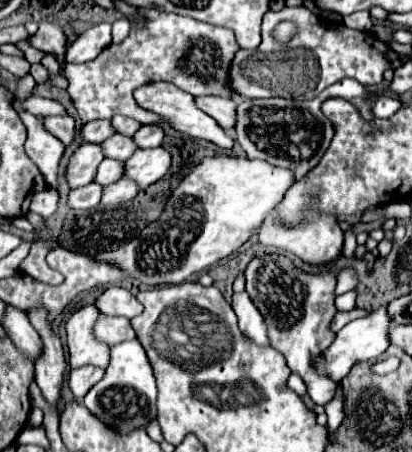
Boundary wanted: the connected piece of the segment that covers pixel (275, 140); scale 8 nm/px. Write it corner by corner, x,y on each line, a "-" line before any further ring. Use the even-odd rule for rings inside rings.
343,79
327,87
311,101
295,101
295,99
281,99
281,97
241,101
237,105
235,137
243,147
243,151
247,153
247,159
263,159
271,165
299,171
297,177
303,177
319,163
319,159
323,157
323,153
331,143
333,125
321,113
323,99
331,99
331,97
341,97
353,103
365,121
375,119
375,115
371,115
371,107
367,107
367,99
371,99
371,91
367,91
361,83
355,83
353,79

